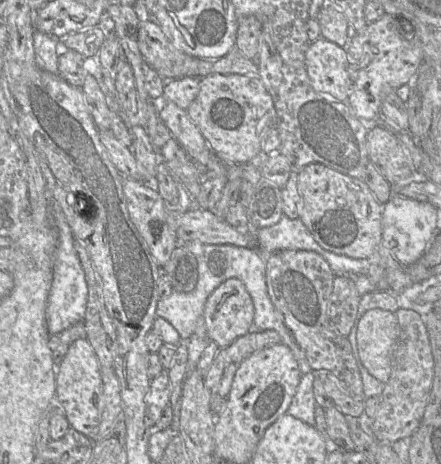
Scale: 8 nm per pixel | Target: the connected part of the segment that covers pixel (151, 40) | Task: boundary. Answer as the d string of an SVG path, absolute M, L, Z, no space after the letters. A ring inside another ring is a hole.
M153 16L147 21L140 21L136 41L146 63L164 80L186 76L183 63L190 56L173 46Z

